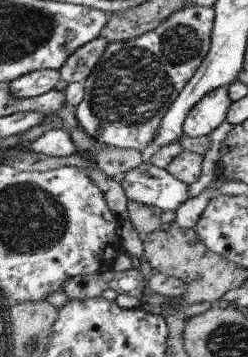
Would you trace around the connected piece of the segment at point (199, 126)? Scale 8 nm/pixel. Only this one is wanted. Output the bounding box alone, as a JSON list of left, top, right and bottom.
[183,86,232,137]

